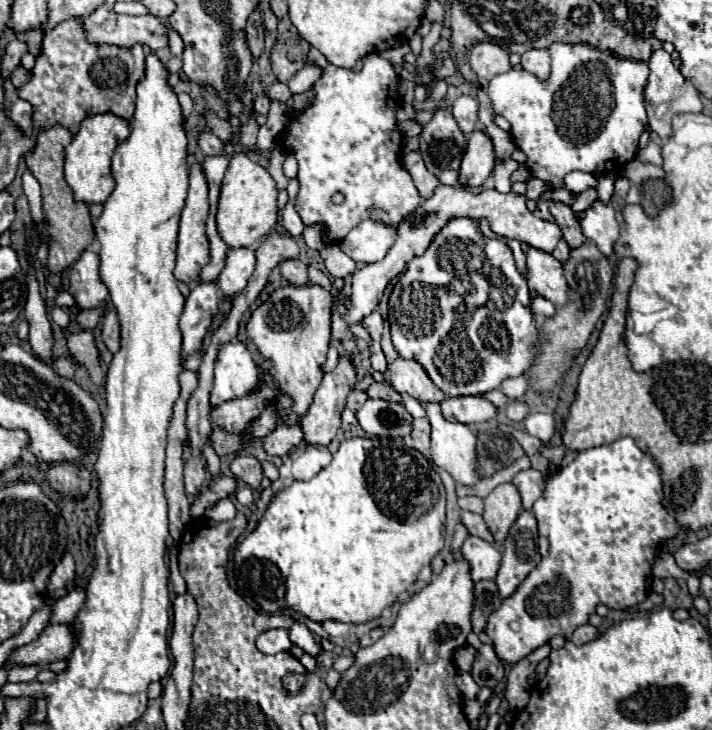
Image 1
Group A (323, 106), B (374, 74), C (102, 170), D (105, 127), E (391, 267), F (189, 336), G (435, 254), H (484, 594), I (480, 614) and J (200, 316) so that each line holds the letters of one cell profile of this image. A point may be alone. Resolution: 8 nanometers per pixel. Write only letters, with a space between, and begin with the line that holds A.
A B
C D
E
F J
G
H I

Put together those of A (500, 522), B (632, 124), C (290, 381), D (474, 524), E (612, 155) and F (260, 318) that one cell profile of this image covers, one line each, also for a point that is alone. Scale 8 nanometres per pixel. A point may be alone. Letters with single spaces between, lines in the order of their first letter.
A
B E
C F
D

